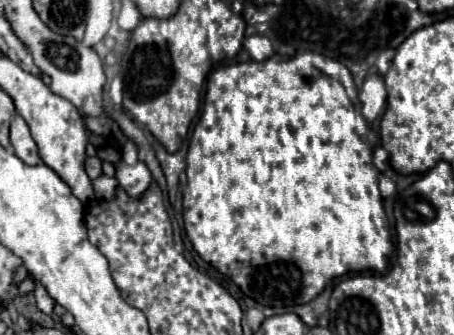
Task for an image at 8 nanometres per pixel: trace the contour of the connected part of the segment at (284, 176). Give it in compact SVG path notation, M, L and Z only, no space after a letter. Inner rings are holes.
M301 53L295 59L265 59L247 61L211 71L207 79L207 91L201 117L193 129L186 157L187 193L183 197L183 223L193 249L199 257L211 263L219 273L233 279L245 295L265 307L295 307L313 301L325 285L351 271L379 271L383 273L389 263L389 255L395 253L391 241L390 226L383 211L383 199L379 193L379 171L373 167L373 147L367 139L367 121L361 115L361 103L357 99L357 87L349 69L329 57L317 53Z

